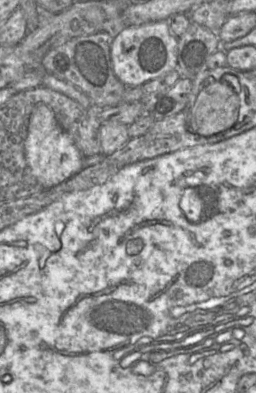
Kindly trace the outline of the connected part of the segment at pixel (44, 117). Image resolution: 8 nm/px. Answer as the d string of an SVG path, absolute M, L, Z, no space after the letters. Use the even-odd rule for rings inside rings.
M43 103L35 106L25 140L25 159L32 175L44 189L50 189L81 171L85 158L72 137L59 125L51 108Z

